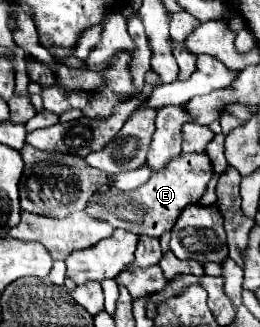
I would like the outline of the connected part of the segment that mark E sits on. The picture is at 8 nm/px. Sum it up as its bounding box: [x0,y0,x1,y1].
[86,153,212,237]

